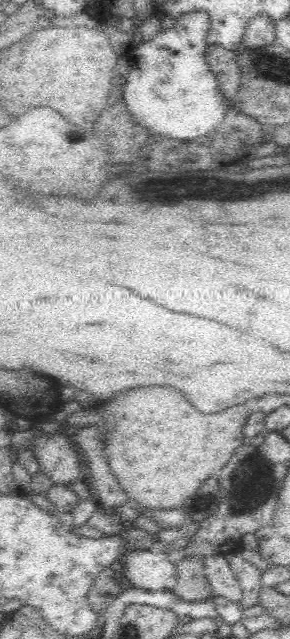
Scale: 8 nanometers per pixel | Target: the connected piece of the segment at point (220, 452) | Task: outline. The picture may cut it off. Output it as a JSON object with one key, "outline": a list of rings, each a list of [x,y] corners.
{"outline":[[[144,386],[122,392],[102,410],[106,420],[104,452],[107,463],[128,501],[135,500],[145,509],[180,507],[186,498],[196,494],[204,480],[223,469],[232,454],[247,443],[244,428],[250,413],[244,404],[238,404],[220,414],[200,414],[192,410],[188,398],[172,386]]]}

